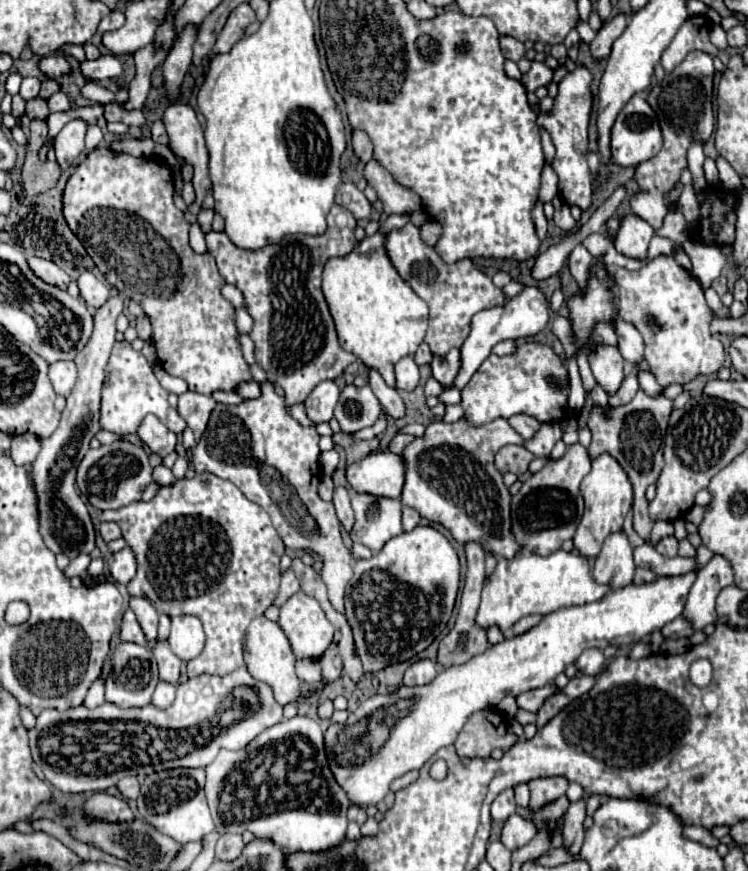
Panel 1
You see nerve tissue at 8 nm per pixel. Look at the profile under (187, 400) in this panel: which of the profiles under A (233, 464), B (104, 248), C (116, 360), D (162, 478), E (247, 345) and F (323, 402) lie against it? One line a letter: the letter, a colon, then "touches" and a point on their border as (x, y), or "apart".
A: touches (207, 424)
B: touches (199, 392)
C: touches (181, 417)
D: apart
E: apart
F: apart

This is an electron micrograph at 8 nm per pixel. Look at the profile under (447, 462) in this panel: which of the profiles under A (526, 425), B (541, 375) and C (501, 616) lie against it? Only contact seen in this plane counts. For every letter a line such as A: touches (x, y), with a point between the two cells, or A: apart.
A: touches (519, 432)
B: touches (484, 422)
C: touches (508, 557)

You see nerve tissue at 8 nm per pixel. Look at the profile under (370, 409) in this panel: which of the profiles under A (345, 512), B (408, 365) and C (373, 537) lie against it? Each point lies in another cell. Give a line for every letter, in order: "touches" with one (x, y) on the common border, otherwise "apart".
A: apart
B: apart
C: apart

